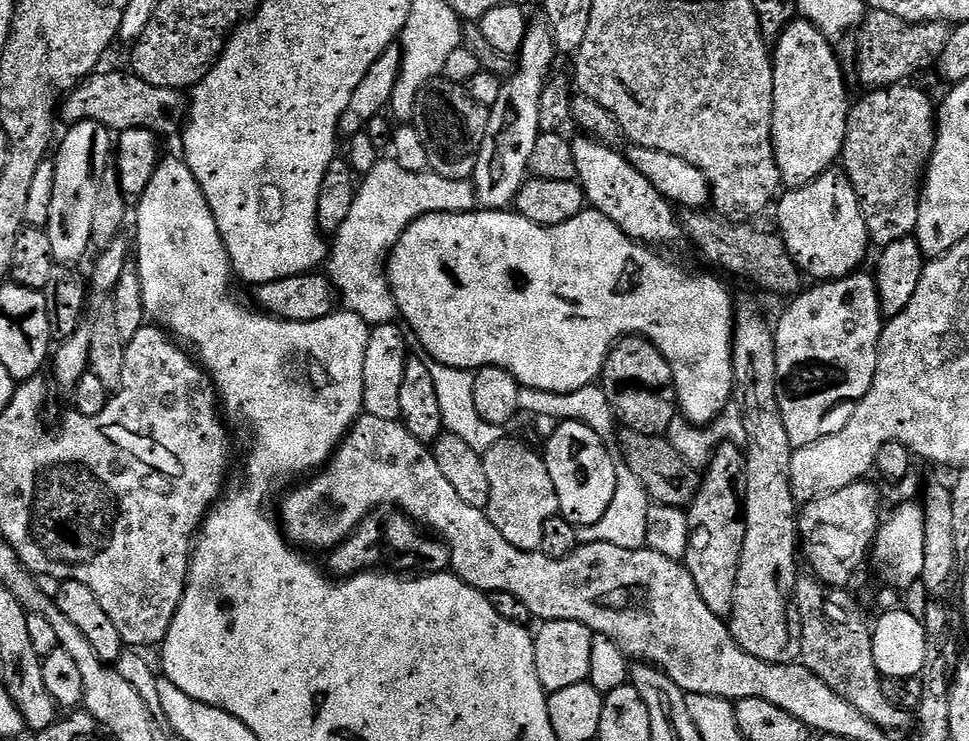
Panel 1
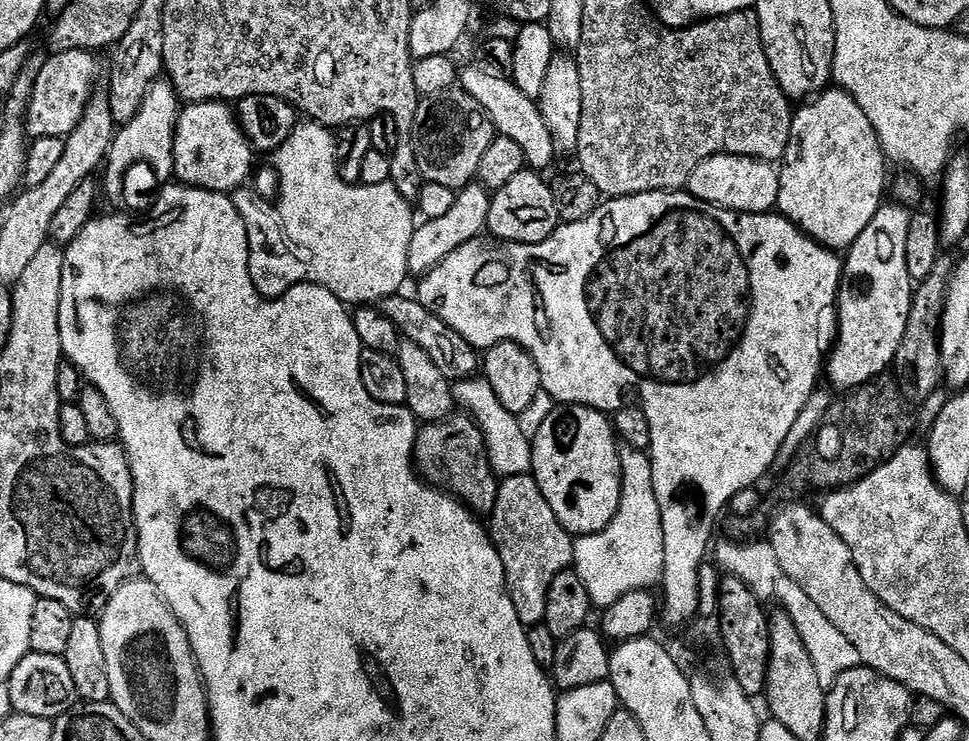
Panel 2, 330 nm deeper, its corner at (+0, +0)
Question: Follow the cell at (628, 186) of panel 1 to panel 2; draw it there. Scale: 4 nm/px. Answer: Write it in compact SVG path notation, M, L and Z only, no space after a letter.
M483 66L461 67L458 72L458 84L466 94L470 94L470 98L474 98L474 102L478 102L478 106L482 106L482 110L492 119L492 125L499 135L511 138L518 142L518 146L522 146L529 169L545 170L544 168L551 166L552 159L558 156L558 149L542 118L539 103L524 94L513 79L499 76L497 72L490 72Z

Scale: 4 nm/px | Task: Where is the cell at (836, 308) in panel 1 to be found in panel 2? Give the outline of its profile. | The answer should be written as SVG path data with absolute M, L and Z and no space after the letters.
M895 202L885 203L878 214L874 214L870 226L866 226L852 247L847 249L843 261L844 279L840 281L838 297L840 329L836 332L836 345L830 348L826 356L826 380L833 384L833 389L860 388L883 377L887 373L884 371L895 365L898 346L902 346L902 338L906 334L906 322L910 318L914 295L914 282L910 278L910 270L906 270L906 234L910 234L911 221L912 212L909 209Z

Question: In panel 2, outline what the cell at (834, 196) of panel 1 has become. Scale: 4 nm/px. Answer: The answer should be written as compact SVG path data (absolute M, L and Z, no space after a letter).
M839 86L829 87L827 90L811 97L807 102L801 103L792 113L790 142L786 146L786 154L778 168L780 185L778 186L778 202L776 203L776 208L778 209L779 215L785 216L794 227L806 233L810 239L817 240L818 243L823 244L826 248L847 250L852 247L853 242L858 238L858 234L862 234L862 230L866 230L866 226L870 226L874 214L878 214L878 210L885 203L886 180L884 184L884 167L886 167L886 161L882 146L878 142L878 134L874 134L874 126L870 126L870 118L866 118L862 106L858 106L858 102L854 97L849 92L845 92L843 88Z

